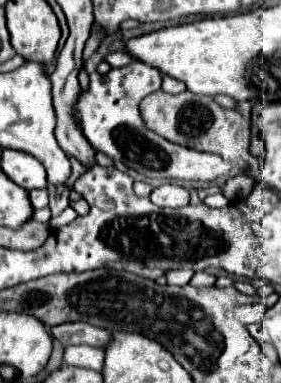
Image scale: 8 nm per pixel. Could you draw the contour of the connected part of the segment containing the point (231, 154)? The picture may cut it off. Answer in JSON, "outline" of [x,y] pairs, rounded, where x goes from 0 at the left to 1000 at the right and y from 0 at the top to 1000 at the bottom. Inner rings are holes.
{"outline":[[[555,238],[555,243],[534,243],[527,253],[505,258],[498,295],[505,295],[505,311],[512,311],[520,332],[548,337],[569,358],[584,358],[584,363],[598,363],[626,379],[655,379],[655,384],[676,384],[676,389],[783,405],[797,418],[797,457],[776,462],[776,488],[790,491],[811,467],[879,446],[911,475],[925,473],[918,418],[893,407],[886,386],[883,392],[858,392],[851,376],[840,376],[840,352],[854,342],[861,300],[847,290],[783,279],[762,264],[762,253],[698,248],[698,243],[676,243],[676,238],[655,238],[655,243],[633,243],[633,248]]]}

